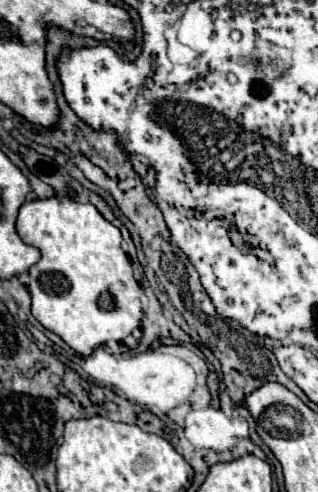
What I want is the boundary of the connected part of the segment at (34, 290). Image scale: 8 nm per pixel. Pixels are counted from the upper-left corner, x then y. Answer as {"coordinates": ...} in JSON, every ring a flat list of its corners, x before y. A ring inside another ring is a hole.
{"coordinates":[[49,197,25,201,19,209,17,217,17,233,19,237,35,245,41,251,41,259,37,265,29,269,29,293,33,297,31,313,33,317,49,331,59,335,73,351,81,355,91,355,97,345,105,341,121,341,123,337,131,335,133,329,141,328,141,321,145,317,145,307,151,299,158,301,145,273,142,282,134,277,133,261,122,248,123,237,121,231,111,225,95,205,91,203,77,203,70,197]]}

